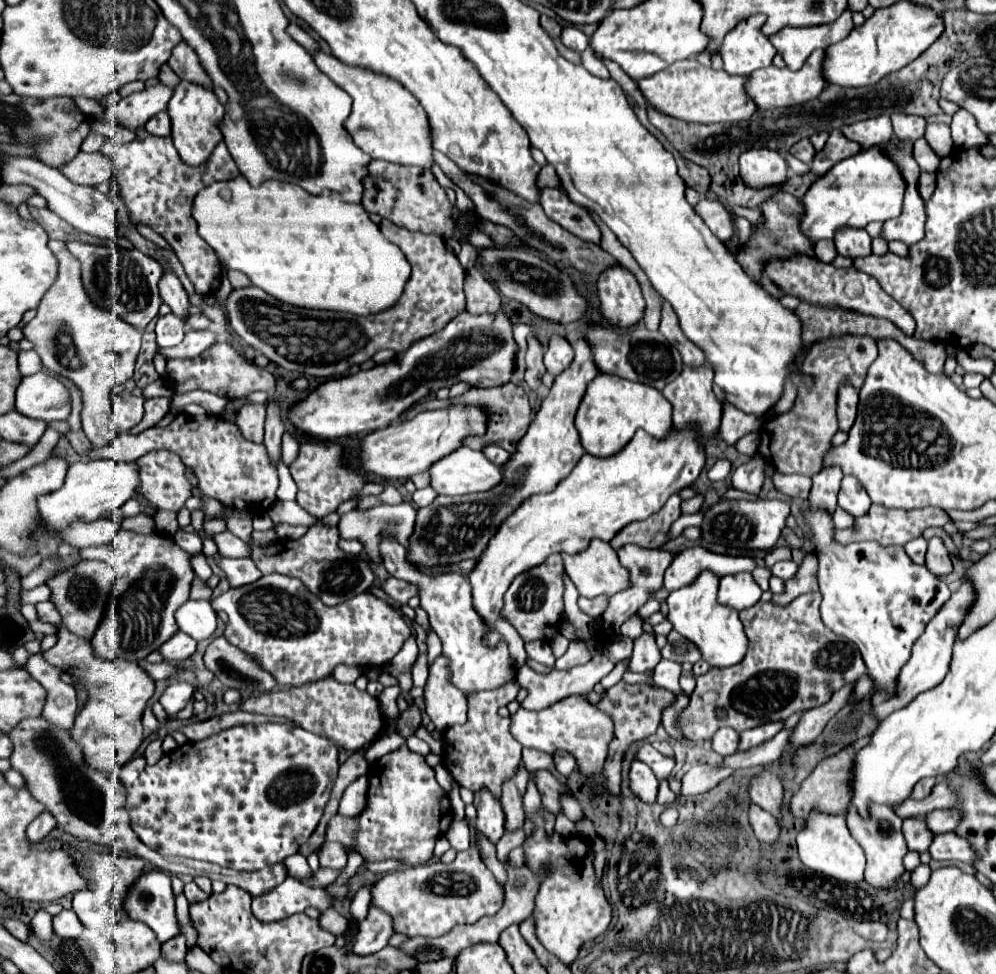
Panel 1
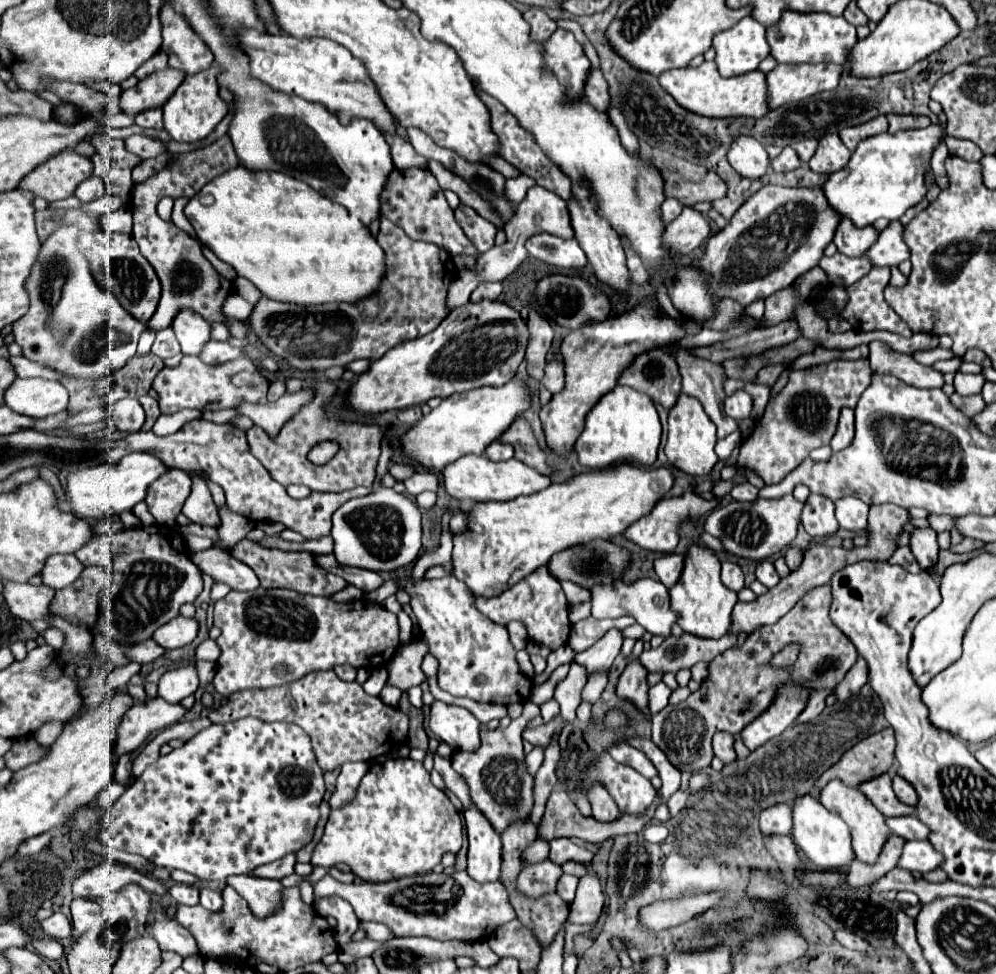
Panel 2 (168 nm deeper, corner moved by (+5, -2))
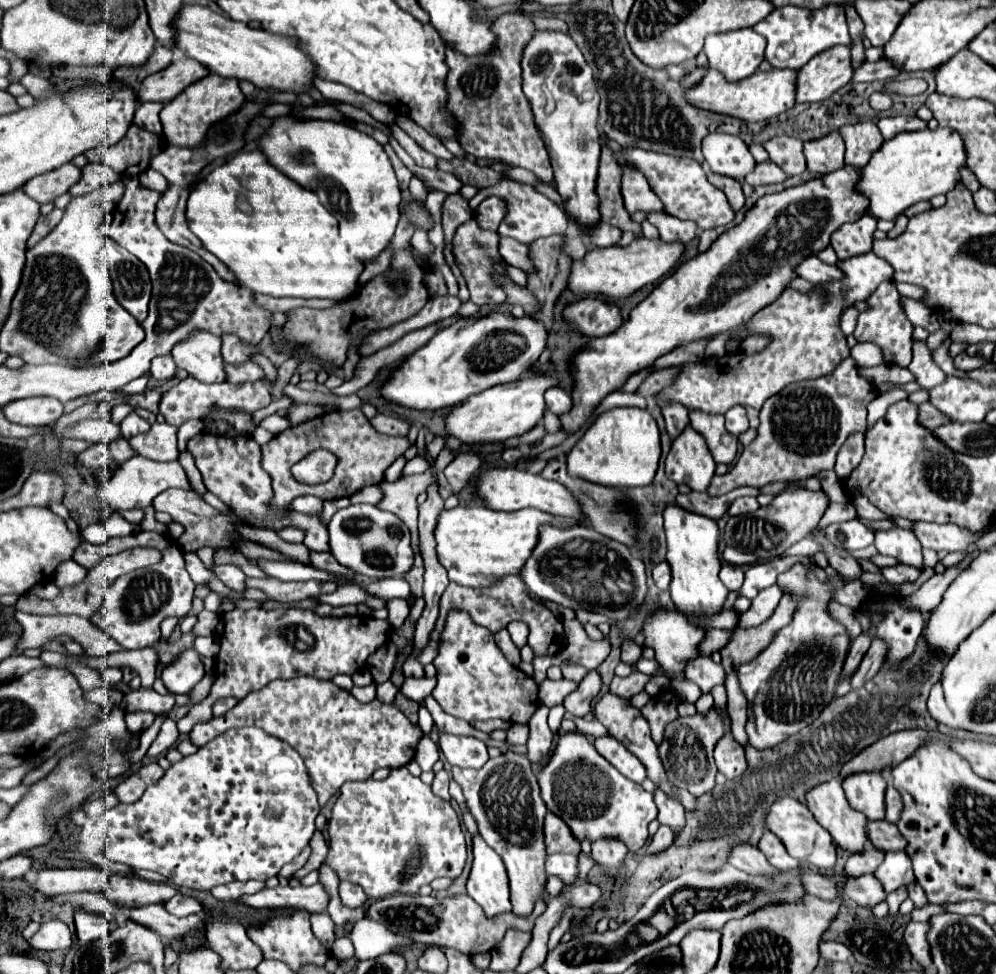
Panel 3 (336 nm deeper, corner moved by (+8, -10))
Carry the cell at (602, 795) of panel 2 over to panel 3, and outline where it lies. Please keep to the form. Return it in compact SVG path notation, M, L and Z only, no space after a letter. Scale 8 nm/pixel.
M604 837L604 839L596 839L592 843L592 857L604 865L604 869L608 873L618 873L624 857L628 855L628 847L614 837Z

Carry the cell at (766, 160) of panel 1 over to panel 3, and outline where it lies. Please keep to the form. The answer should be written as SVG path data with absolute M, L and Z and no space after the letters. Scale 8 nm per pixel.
M714 133L702 141L702 153L710 169L718 175L726 175L744 181L756 167L756 161L748 145L734 135Z

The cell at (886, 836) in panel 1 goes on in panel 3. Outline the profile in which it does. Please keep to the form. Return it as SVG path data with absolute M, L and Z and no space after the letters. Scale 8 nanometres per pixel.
M832 779L828 783L822 783L820 787L808 791L806 795L806 803L808 803L808 809L814 813L814 817L830 831L832 839L836 841L838 847L850 851L852 855L856 853L862 853L866 843L868 843L868 817L862 813L862 811L856 811L850 807L846 795L844 795L844 789L842 789L842 783L838 779Z

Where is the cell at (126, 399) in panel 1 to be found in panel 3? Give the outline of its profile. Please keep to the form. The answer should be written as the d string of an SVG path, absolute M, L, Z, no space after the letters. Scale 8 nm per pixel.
M134 411L120 423L120 433L122 433L124 439L130 439L130 437L134 437L138 433L148 431L148 429L150 429L150 423L144 421L142 417L138 417Z

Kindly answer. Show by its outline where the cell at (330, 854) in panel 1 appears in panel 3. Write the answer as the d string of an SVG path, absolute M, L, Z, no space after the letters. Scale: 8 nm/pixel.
M340 883L338 891L340 891L340 899L342 899L342 903L346 907L362 907L366 903L366 899L368 899L364 895L364 891L360 887L352 885L352 883Z

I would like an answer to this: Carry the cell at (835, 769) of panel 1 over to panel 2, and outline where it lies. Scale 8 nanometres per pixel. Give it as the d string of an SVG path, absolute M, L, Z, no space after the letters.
M889 727L851 747L851 751L847 751L839 763L819 777L817 787L821 789L831 779L841 779L849 787L859 787L861 783L885 773L893 765L893 751L895 733Z

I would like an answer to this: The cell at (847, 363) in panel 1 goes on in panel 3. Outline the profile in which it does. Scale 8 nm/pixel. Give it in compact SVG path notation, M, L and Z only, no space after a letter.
M852 357L844 359L832 375L784 387L780 395L772 395L760 409L756 439L744 447L736 465L726 475L712 477L706 493L718 497L742 485L764 487L774 481L792 481L822 469L834 469L836 453L844 437L852 431L866 429L866 407L876 395L876 387L860 377Z

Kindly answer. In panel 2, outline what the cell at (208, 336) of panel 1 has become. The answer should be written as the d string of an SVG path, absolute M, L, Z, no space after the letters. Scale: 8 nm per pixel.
M209 341L201 353L201 361L209 363L209 365L227 363L227 361L233 361L239 357L245 357L245 353L241 349L231 347L229 343L219 343L219 341Z

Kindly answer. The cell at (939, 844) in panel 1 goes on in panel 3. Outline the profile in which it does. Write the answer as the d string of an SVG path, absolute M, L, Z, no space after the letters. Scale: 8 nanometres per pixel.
M888 851L884 863L878 867L876 877L884 883L884 891L894 891L902 885L910 885L914 881L912 859L906 851Z

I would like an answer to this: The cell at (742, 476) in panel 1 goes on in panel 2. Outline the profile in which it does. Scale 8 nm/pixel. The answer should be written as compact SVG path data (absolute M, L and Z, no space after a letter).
M743 483L743 485L733 487L731 497L735 501L755 501L759 497L759 489L755 485L751 485L751 483Z

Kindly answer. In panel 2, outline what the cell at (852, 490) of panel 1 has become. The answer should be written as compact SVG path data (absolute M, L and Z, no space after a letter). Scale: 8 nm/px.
M855 497L835 501L835 517L843 529L849 531L867 529L867 513L869 513L869 505Z

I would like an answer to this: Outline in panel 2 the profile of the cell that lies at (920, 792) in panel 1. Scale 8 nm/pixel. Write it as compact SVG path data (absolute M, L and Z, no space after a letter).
M895 775L893 777L893 791L895 791L895 795L897 795L897 799L901 801L901 803L907 803L907 805L915 805L917 803L917 793L915 793L915 789L911 787L911 783L907 783L903 777L899 777L899 775Z

